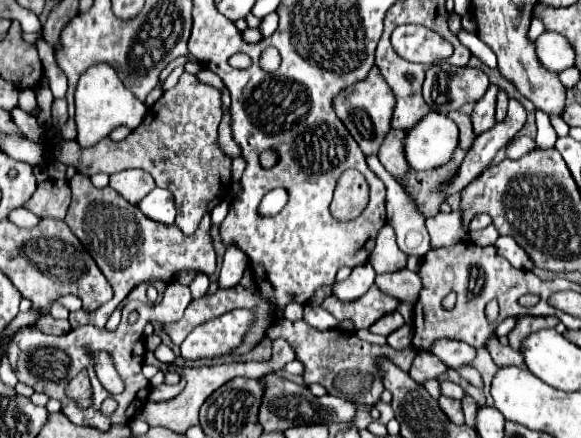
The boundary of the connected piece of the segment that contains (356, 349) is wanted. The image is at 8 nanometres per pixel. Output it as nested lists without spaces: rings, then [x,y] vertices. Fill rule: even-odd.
[[[281,319],[277,325],[273,325],[267,331],[267,337],[283,337],[291,343],[291,347],[297,353],[297,359],[305,363],[305,383],[319,383],[323,385],[331,395],[339,395],[347,401],[361,403],[361,405],[375,405],[381,399],[383,393],[383,383],[377,377],[377,359],[387,357],[393,359],[397,367],[408,372],[417,349],[409,345],[403,351],[395,351],[391,345],[371,345],[361,341],[355,333],[349,331],[317,331],[313,327],[305,327],[305,321],[289,321]]]

